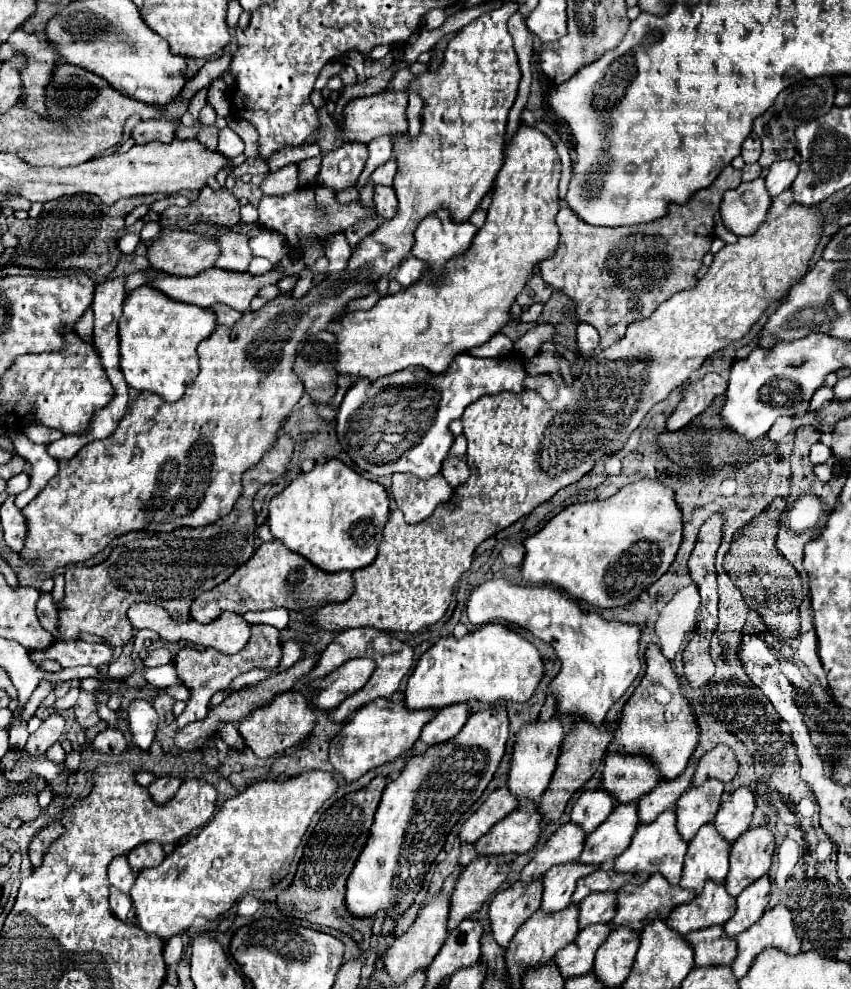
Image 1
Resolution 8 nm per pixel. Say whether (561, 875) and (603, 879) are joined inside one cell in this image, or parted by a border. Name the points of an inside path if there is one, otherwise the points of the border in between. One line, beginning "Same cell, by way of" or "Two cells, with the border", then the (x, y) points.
Two cells, with the border (572, 902), (571, 897), (572, 894), (575, 892), (578, 880), (580, 878), (583, 878), (584, 876), (592, 874), (592, 872), (595, 872), (599, 867)

